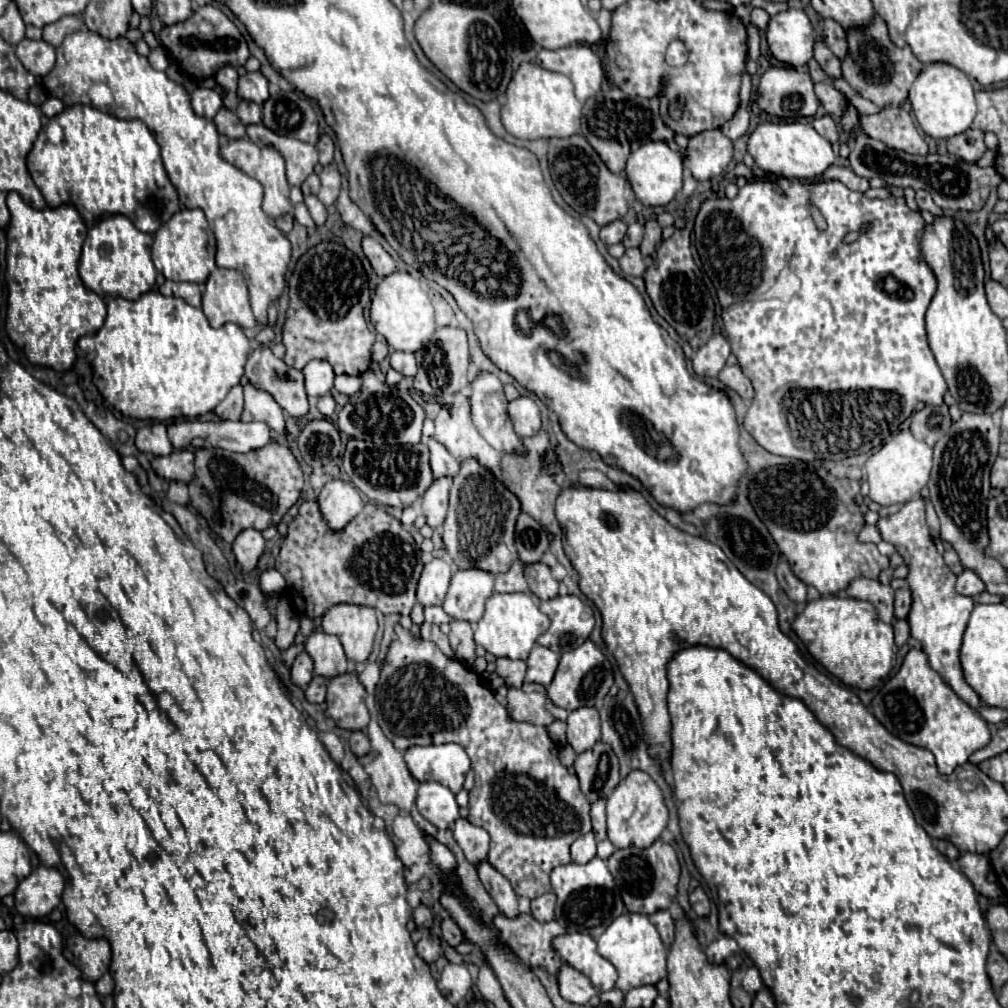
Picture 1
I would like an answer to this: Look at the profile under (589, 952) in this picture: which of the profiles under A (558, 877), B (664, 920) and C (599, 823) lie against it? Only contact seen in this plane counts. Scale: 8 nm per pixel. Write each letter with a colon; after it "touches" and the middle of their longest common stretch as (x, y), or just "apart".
A: touches (582, 932)
B: apart
C: apart

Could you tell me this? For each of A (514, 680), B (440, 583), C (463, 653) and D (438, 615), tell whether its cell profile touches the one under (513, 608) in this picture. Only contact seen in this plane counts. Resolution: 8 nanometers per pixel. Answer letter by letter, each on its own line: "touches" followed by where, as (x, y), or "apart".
A: touches (511, 658)
B: apart
C: touches (473, 635)
D: apart

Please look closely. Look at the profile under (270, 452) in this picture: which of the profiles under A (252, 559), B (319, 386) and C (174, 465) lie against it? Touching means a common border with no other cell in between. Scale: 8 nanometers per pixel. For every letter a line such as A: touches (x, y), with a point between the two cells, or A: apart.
A: touches (246, 529)
B: apart
C: touches (194, 466)

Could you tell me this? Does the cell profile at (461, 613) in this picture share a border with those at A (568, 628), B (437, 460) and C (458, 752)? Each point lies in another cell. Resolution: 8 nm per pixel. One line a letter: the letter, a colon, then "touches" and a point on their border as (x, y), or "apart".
A: apart
B: apart
C: apart

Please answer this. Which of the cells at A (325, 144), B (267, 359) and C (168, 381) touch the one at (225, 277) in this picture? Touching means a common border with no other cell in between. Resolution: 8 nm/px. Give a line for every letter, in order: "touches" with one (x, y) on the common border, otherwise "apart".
A: apart
B: apart
C: touches (223, 324)

